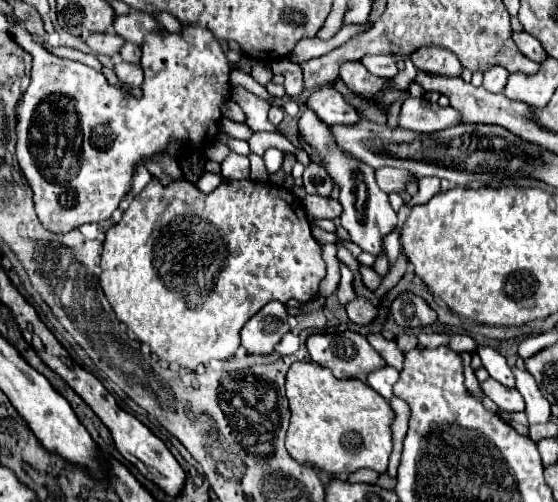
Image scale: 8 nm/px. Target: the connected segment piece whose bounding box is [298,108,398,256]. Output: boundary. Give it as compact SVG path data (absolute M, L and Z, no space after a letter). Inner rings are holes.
M304 108L304 112L300 114L298 134L306 140L308 146L312 146L320 154L322 166L328 170L332 180L340 186L340 204L344 208L340 220L342 220L342 226L348 230L352 242L358 244L362 250L378 256L382 250L382 238L398 226L398 220L396 220L396 212L392 210L388 202L388 194L382 192L374 180L374 168L350 156L342 148L338 148L334 144L336 140L330 132L330 126L326 126L310 108Z

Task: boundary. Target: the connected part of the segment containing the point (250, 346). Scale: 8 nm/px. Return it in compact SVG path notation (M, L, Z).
M268 302L242 328L240 338L250 354L270 354L286 332L290 332L286 306L282 302Z

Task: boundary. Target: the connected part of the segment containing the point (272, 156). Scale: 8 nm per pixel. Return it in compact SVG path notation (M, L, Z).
M268 148L266 150L266 168L268 168L268 172L272 174L272 172L280 170L280 164L282 164L282 150Z

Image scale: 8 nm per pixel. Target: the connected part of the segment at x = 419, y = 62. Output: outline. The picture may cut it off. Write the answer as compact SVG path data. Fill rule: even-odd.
M422 46L410 58L418 70L426 70L442 76L460 76L462 72L458 58L442 46Z

